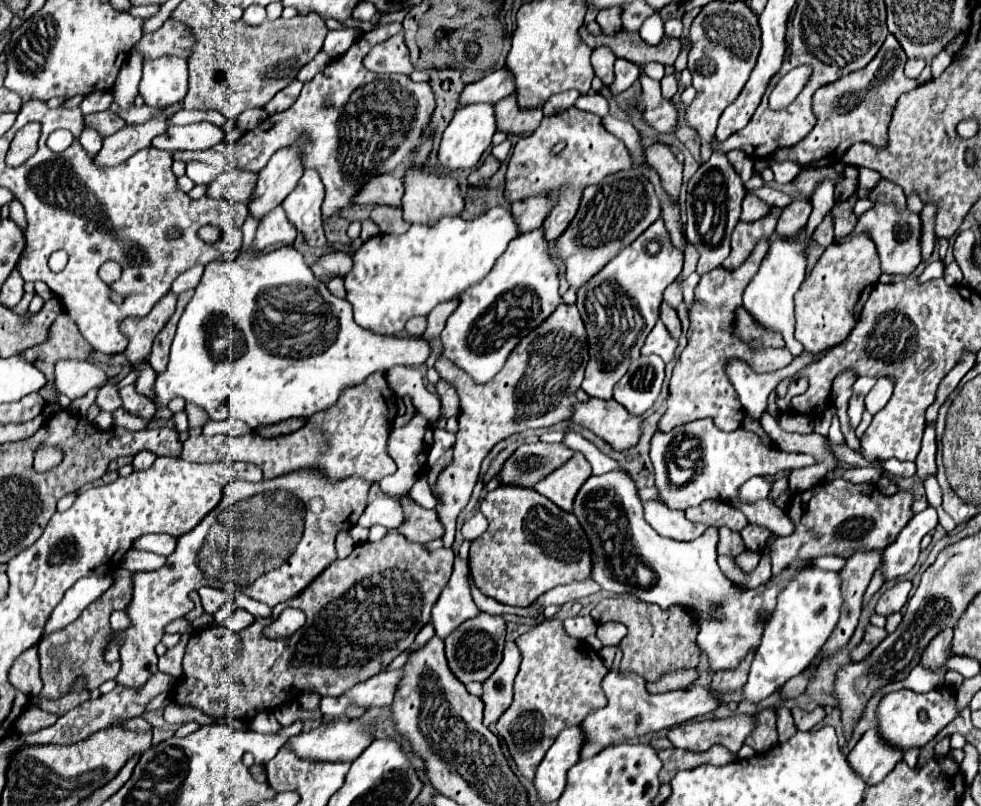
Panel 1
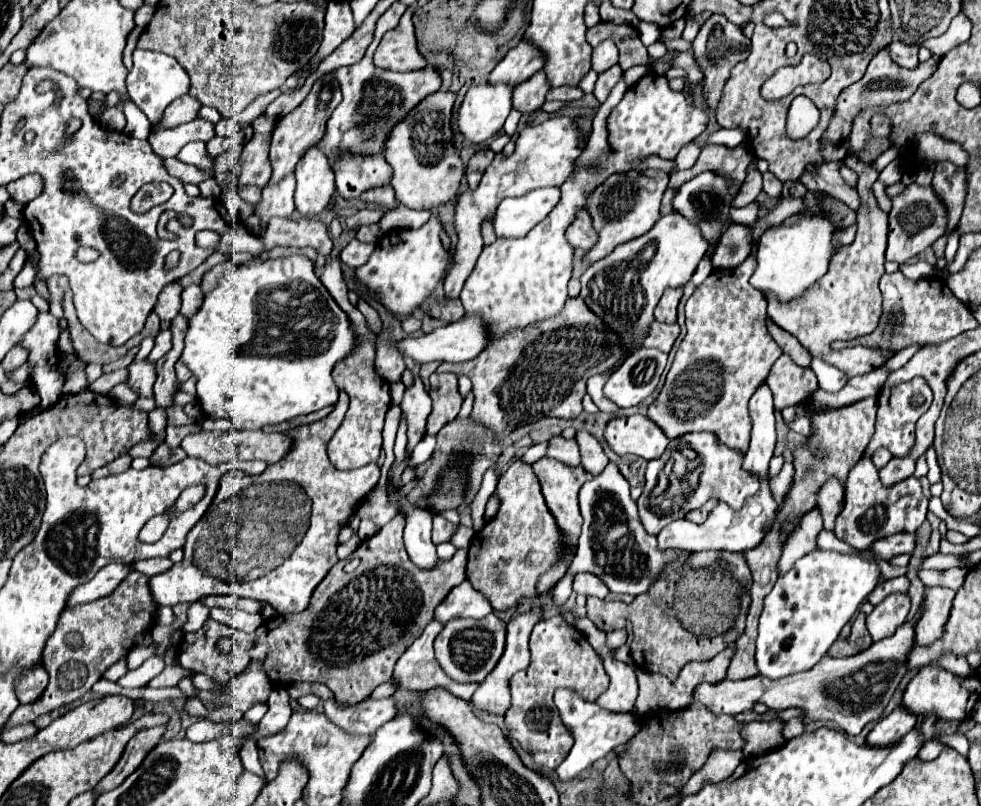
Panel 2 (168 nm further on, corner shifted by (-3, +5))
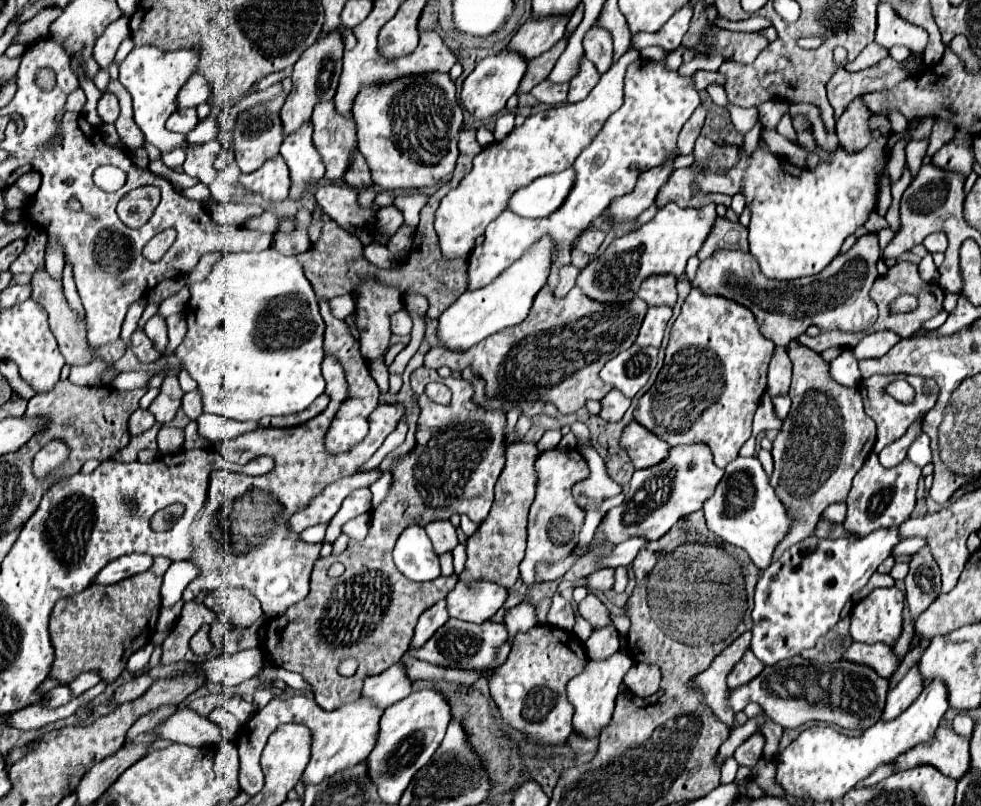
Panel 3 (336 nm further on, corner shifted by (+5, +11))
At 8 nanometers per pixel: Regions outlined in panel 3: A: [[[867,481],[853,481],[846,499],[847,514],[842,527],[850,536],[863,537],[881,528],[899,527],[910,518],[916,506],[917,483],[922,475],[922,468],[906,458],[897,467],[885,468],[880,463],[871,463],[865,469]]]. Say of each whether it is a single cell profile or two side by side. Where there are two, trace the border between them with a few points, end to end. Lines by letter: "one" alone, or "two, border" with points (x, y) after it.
A: one

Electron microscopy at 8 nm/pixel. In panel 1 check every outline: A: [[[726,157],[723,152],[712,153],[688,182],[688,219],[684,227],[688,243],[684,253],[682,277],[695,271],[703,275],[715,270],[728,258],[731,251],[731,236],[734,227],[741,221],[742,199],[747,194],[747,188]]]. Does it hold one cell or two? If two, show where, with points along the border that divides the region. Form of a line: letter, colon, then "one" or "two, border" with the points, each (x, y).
A: two, border (688, 242), (694, 246), (698, 255), (696, 270)

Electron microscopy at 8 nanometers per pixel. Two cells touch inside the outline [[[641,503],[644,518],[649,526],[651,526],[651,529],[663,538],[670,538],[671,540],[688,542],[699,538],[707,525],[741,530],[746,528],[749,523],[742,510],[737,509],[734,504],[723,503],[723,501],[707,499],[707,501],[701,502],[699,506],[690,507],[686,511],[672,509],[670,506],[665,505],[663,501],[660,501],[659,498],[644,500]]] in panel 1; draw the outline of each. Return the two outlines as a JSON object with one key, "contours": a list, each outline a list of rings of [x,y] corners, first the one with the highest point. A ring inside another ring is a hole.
{"contours":[[[[659,498],[641,503],[646,522],[663,538],[688,542],[699,538],[705,531],[705,524],[688,520],[685,511],[672,509]]],[[[712,499],[701,502],[699,506],[686,509],[685,513],[688,520],[705,524],[705,526],[712,525],[741,530],[746,528],[749,523],[744,512],[737,509],[736,505]]]]}

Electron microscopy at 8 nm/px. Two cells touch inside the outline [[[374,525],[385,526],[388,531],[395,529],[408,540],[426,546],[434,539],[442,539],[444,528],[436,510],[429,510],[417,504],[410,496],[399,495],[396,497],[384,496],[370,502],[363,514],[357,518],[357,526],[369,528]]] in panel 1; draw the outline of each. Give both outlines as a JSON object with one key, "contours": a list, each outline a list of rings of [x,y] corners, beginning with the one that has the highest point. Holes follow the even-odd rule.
{"contours":[[[[399,495],[395,500],[402,507],[404,515],[404,521],[395,530],[408,542],[426,546],[434,539],[442,539],[444,528],[435,509],[420,506],[410,496]]],[[[384,496],[366,506],[363,514],[357,518],[357,526],[370,529],[371,526],[381,525],[390,531],[399,527],[403,521],[403,510],[395,497]]]]}

